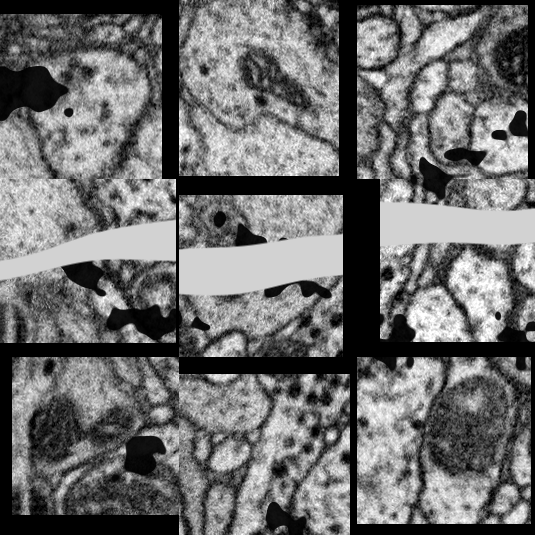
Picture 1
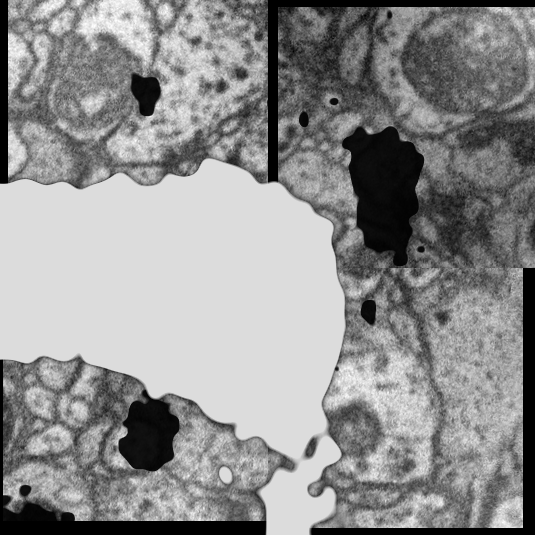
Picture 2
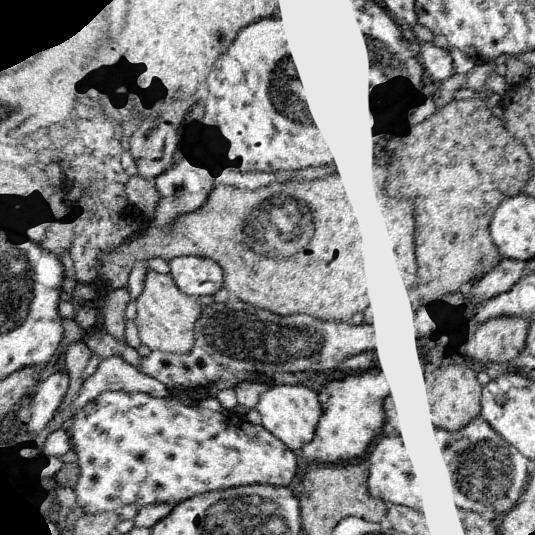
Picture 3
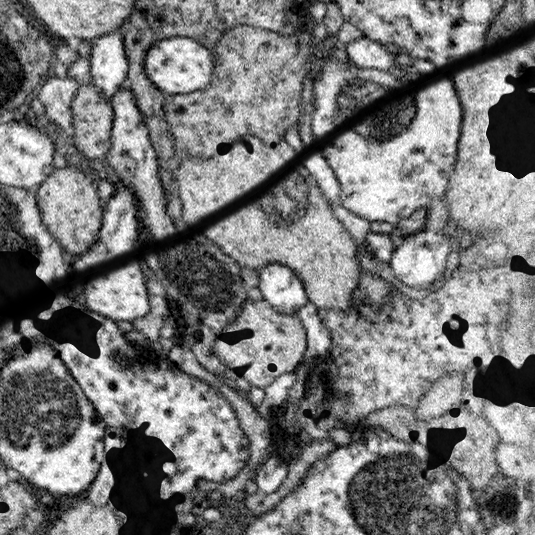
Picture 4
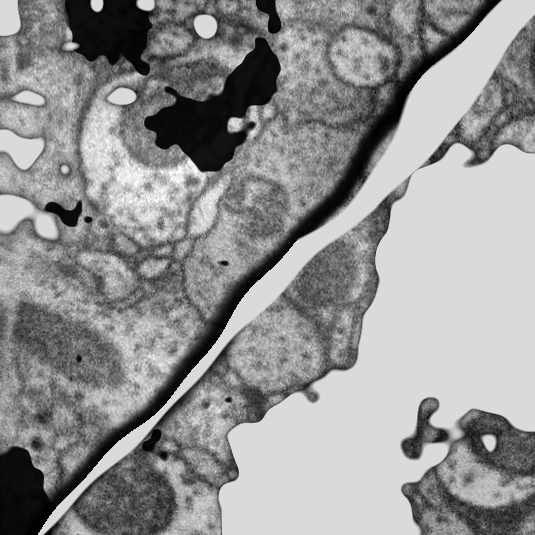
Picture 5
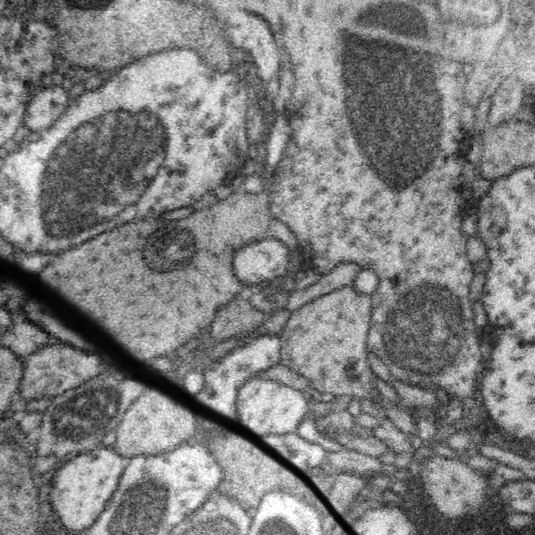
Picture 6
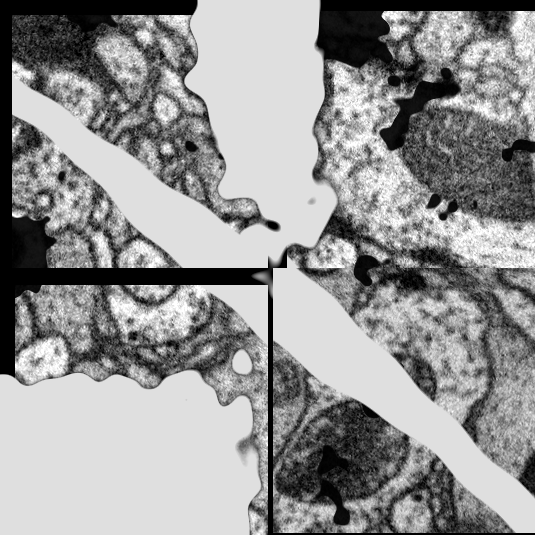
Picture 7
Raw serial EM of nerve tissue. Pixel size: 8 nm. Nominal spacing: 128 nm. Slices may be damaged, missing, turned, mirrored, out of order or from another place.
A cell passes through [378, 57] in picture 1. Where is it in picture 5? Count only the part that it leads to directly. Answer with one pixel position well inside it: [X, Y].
[364, 58]

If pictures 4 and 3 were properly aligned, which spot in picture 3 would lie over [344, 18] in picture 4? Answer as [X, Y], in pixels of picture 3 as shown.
[479, 53]

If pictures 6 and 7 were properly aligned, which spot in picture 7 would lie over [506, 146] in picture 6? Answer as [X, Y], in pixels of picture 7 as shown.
[453, 43]

